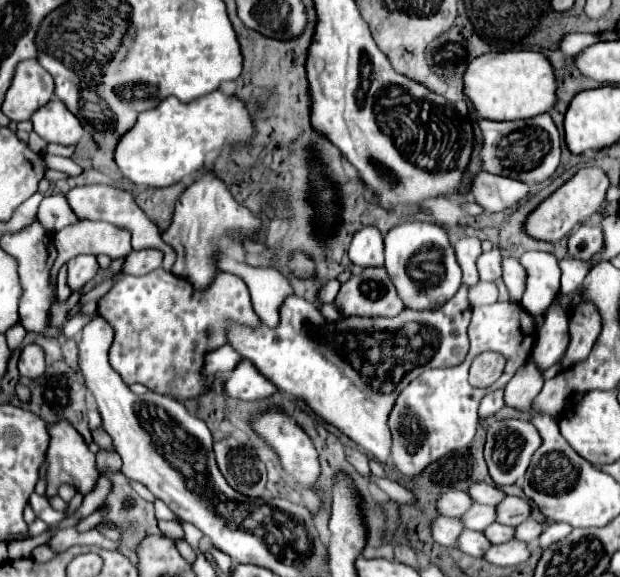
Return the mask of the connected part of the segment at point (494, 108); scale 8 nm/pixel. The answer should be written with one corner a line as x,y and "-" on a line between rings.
505,50
489,52
475,58
465,72
465,94
473,102
475,112
487,120
527,120
549,112
557,102
557,80
553,64
541,52
533,50

